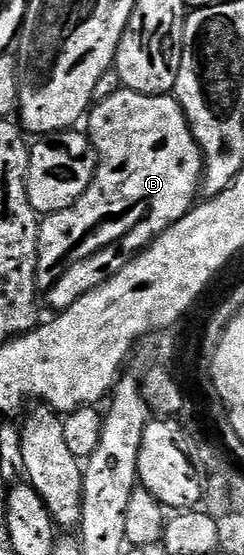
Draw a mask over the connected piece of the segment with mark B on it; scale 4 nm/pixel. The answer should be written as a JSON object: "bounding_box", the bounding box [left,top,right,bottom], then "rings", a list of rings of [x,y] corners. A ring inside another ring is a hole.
{"bounding_box":[36,88,204,312],"rings":[[[127,88],[117,89],[115,92],[109,93],[109,96],[106,100],[102,100],[101,102],[96,102],[95,105],[91,107],[90,113],[87,115],[86,123],[88,122],[88,127],[86,127],[86,133],[89,138],[92,140],[92,146],[96,149],[97,163],[96,163],[96,179],[90,184],[90,188],[86,188],[86,192],[83,196],[77,200],[74,205],[70,208],[66,208],[62,212],[58,212],[57,214],[49,214],[47,217],[41,221],[40,224],[40,235],[38,236],[38,252],[36,253],[36,289],[42,295],[43,301],[44,298],[49,302],[50,305],[53,306],[53,311],[59,312],[61,310],[68,309],[73,297],[80,297],[85,294],[87,290],[92,289],[94,286],[100,286],[107,280],[107,278],[111,278],[113,276],[119,275],[119,270],[122,271],[127,267],[128,262],[131,258],[135,256],[135,254],[139,254],[141,250],[144,249],[145,246],[148,246],[151,242],[153,242],[158,235],[163,232],[166,228],[170,228],[173,226],[175,222],[178,220],[182,220],[182,216],[186,216],[189,210],[192,209],[194,203],[197,201],[196,193],[199,195],[202,190],[202,179],[204,176],[204,153],[200,150],[200,145],[196,142],[196,137],[192,135],[192,129],[188,127],[188,117],[184,114],[183,108],[180,106],[180,103],[176,101],[175,97],[165,96],[162,94],[139,94],[138,92],[134,92],[133,90]]]}

